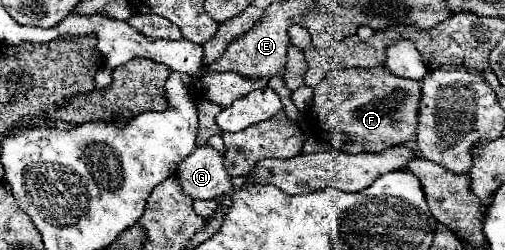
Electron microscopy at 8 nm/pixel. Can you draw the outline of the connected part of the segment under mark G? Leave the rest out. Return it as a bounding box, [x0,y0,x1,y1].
[177,148,233,200]

